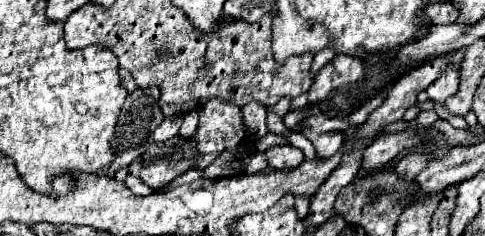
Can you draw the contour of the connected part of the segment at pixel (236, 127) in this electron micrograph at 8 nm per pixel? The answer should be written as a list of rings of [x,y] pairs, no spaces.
[[[212,99],[198,111],[198,115],[200,123],[194,133],[200,151],[200,159],[196,163],[198,169],[208,167],[224,149],[234,153],[238,145],[246,141],[246,129],[238,105]]]

